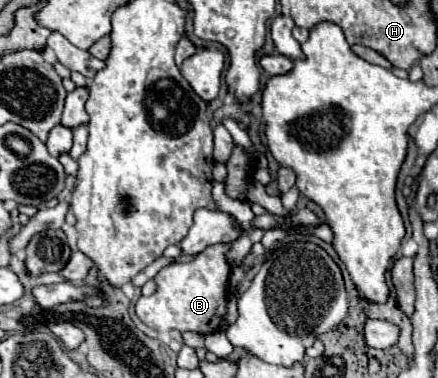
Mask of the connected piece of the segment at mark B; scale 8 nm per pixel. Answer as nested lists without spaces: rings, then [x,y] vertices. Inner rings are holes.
[[[230,244],[208,246],[192,262],[172,264],[160,270],[158,276],[154,278],[158,284],[156,292],[136,302],[136,314],[158,332],[180,330],[198,332],[206,336],[220,330],[226,312],[226,286],[230,276],[230,264],[224,258],[228,248]]]

